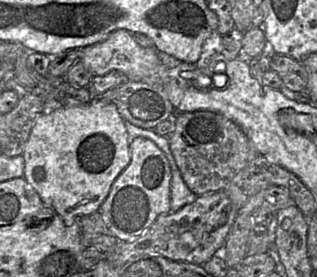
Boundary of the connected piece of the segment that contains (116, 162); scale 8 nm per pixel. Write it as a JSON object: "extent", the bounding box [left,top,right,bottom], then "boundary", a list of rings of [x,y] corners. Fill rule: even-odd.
{"extent":[22,100,131,222],"boundary":[[[91,100],[83,104],[64,104],[36,119],[22,153],[23,177],[38,194],[42,204],[52,209],[64,222],[98,212],[114,180],[131,160],[130,139],[124,119],[113,103]]]}

